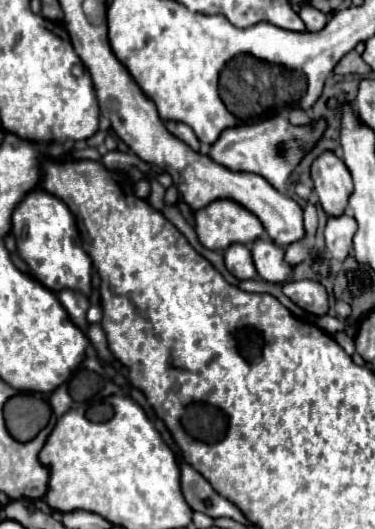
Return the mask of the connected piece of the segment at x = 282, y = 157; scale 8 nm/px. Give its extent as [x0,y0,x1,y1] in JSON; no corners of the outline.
[209,116,325,192]

